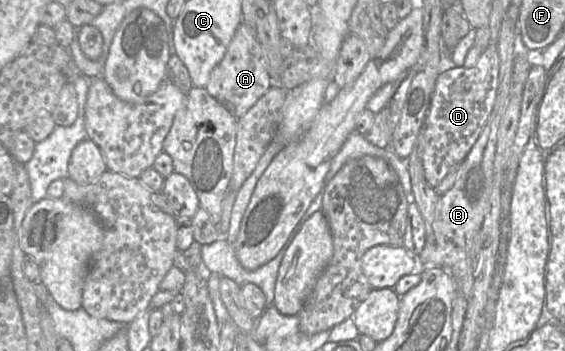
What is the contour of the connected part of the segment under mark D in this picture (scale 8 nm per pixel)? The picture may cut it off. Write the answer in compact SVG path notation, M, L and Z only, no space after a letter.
M489 44L474 66L457 66L439 73L425 122L418 135L418 155L425 178L432 188L441 183L452 167L461 164L481 134L495 103L498 75L496 44Z

